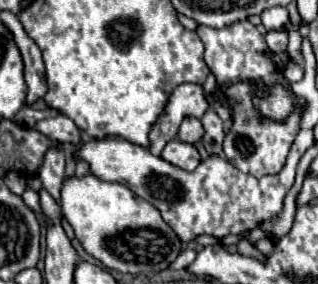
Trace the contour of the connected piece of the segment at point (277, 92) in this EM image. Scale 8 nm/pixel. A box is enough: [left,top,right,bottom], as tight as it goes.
[252,86,296,120]

